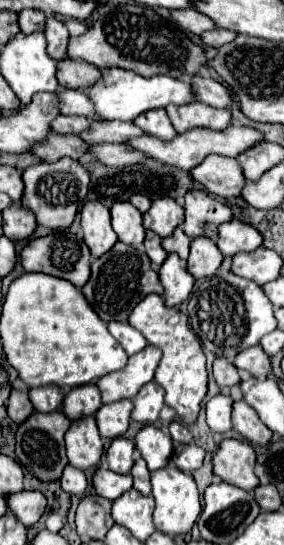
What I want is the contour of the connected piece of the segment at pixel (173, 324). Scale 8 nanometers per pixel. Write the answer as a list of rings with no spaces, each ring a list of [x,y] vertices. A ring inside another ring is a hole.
[[[158,294],[146,296],[130,314],[128,322],[144,334],[148,344],[158,346],[162,350],[162,360],[156,368],[154,380],[166,392],[166,404],[176,410],[182,422],[188,426],[196,422],[200,412],[200,402],[206,396],[208,372],[206,372],[206,356],[202,352],[202,344],[194,330],[188,324],[188,316],[176,308],[168,308]]]

